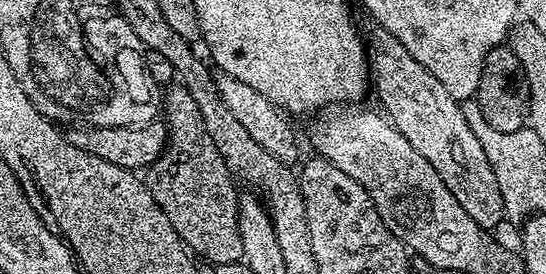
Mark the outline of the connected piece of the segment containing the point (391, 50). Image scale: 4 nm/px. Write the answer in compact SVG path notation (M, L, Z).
M378 25L372 28L367 47L367 66L373 95L375 91L376 97L379 98L378 106L391 120L391 124L399 130L401 137L405 137L405 141L409 141L409 145L413 145L413 149L417 149L417 153L421 153L421 157L425 157L425 161L429 161L429 165L437 169L437 177L441 177L441 181L445 181L445 189L449 189L449 193L457 197L457 205L461 205L461 209L465 209L465 213L469 213L469 217L473 217L477 225L494 232L495 226L504 222L505 201L502 200L496 174L493 173L484 150L481 149L481 143L477 141L476 134L469 129L469 124L465 121L460 100L449 97L449 89L445 89L445 85L441 85L441 81L437 81L437 77L433 77L433 73L429 73L429 69L425 69L425 65L421 65L421 61L417 61L413 53L409 53L409 49L405 49L405 45L401 45L401 41L393 37L393 33Z

